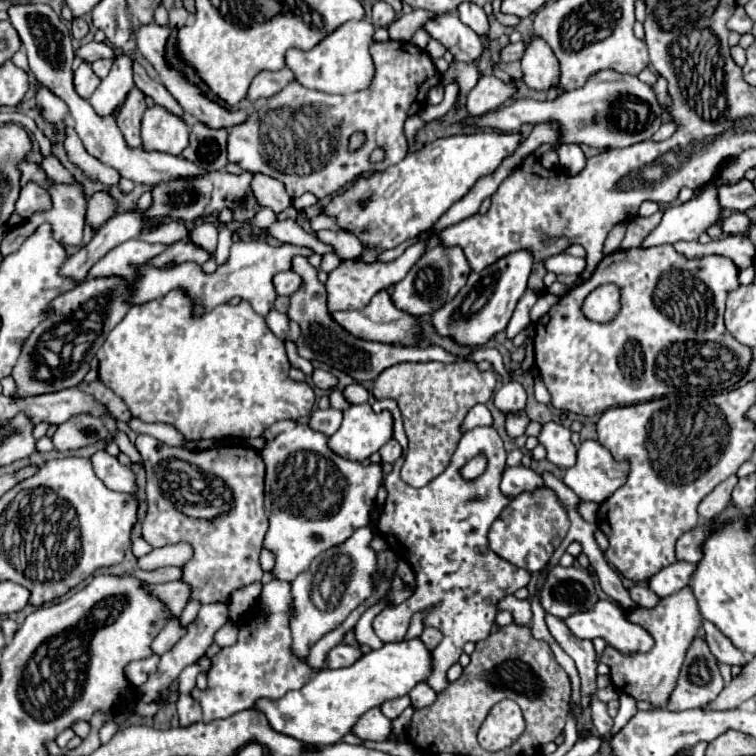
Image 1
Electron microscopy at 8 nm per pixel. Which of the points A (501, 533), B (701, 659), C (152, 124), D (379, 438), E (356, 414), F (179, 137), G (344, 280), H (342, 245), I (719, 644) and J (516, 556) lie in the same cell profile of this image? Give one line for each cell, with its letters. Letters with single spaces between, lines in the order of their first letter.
A J
B
C F
D E
G
H
I

